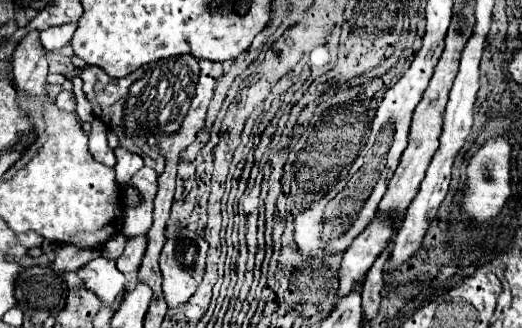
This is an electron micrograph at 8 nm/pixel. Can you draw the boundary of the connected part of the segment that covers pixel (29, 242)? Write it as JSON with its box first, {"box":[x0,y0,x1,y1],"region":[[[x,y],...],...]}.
{"box":[17,232,44,249],"region":[[[34,232],[19,233],[17,234],[17,238],[26,249],[40,247],[44,241],[43,237]]]}

